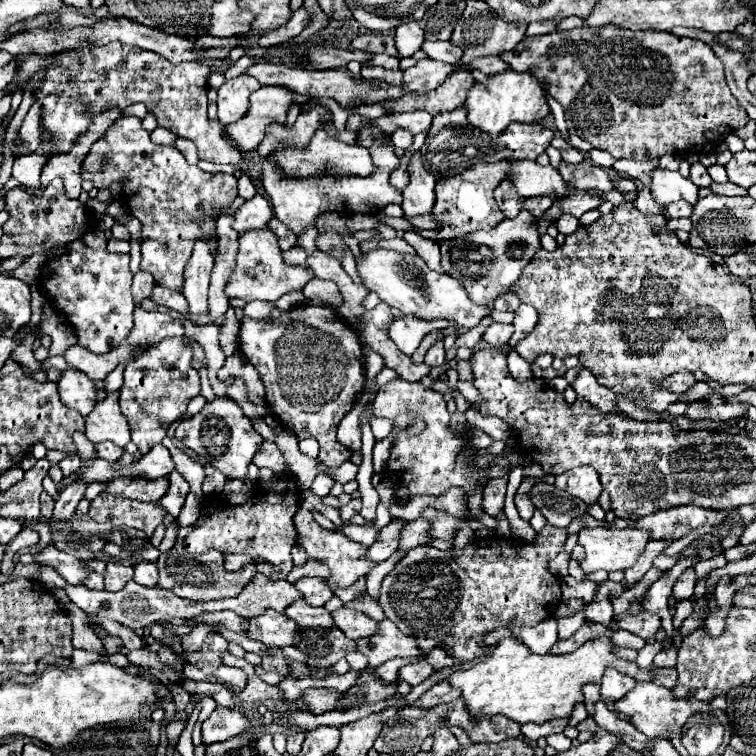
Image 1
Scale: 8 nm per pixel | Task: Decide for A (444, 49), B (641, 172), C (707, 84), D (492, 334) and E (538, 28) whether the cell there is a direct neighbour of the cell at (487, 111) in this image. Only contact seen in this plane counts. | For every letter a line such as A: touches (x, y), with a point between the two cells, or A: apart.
A: apart
B: apart
C: touches (519, 71)
D: apart
E: apart

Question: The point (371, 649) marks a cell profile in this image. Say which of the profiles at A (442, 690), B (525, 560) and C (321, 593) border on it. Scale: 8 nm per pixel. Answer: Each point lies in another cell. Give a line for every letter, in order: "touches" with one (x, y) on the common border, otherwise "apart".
A: apart
B: touches (400, 628)
C: apart

